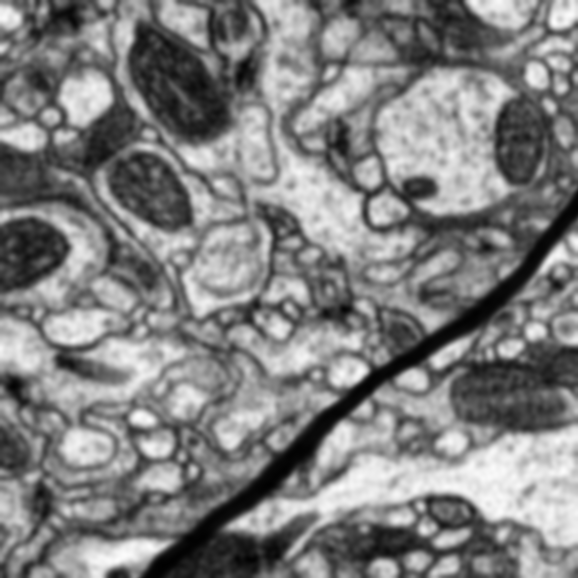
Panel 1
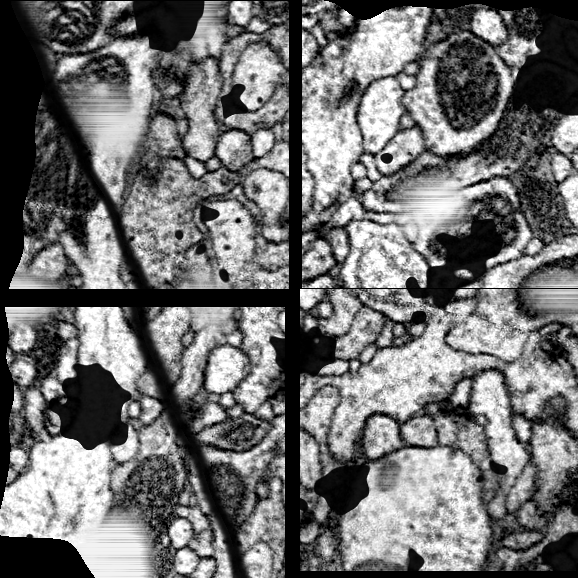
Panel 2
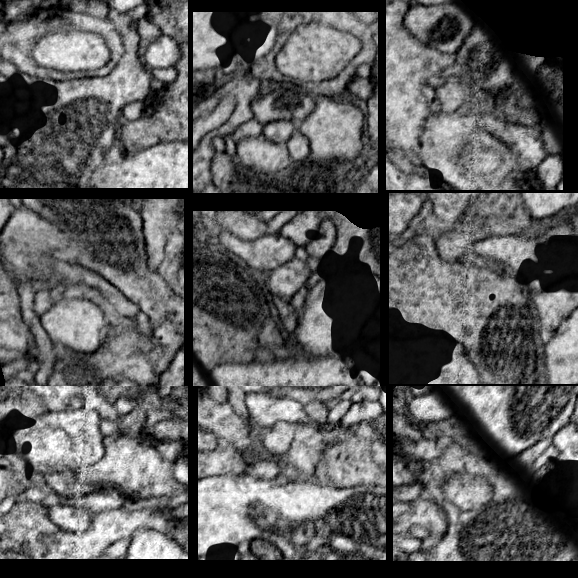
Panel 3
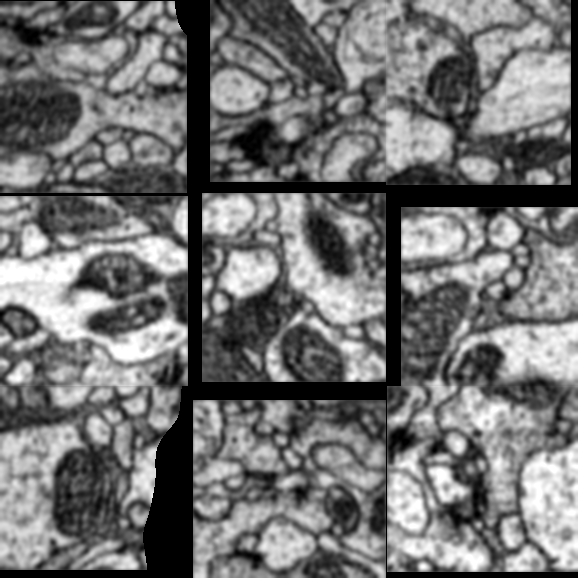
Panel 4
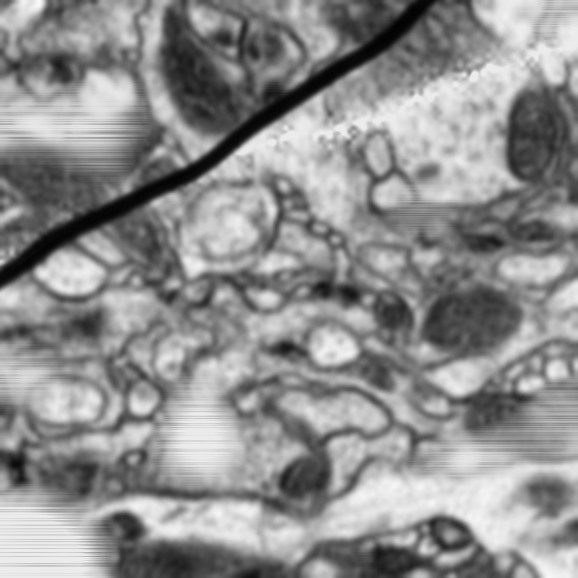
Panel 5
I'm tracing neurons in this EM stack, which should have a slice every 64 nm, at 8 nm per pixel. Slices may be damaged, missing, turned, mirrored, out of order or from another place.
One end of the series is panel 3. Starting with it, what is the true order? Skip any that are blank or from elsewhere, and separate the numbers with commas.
3, 4, 5, 2, 1

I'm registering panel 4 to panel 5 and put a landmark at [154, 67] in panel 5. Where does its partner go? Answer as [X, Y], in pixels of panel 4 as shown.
[291, 236]

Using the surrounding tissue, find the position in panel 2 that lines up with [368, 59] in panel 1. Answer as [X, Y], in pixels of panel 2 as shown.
[522, 473]

